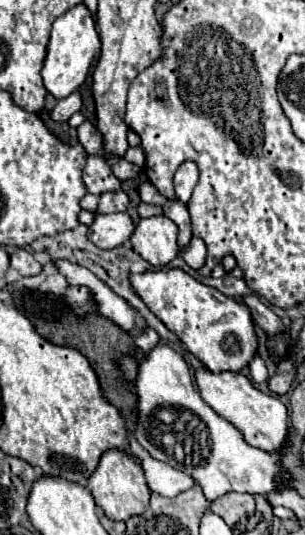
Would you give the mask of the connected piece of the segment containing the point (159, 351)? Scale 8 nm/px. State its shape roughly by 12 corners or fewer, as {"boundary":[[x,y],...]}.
{"boundary":[[169,345],[137,375],[135,439],[207,499],[265,495],[277,455],[251,447]]}

